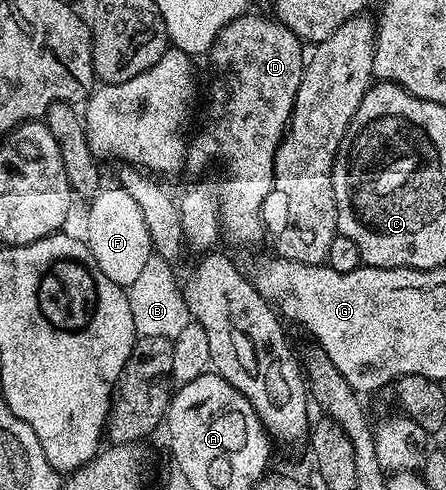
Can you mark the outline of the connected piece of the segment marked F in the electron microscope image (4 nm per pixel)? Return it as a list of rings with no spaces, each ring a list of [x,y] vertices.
[[[120,186],[104,187],[90,199],[83,236],[92,253],[98,273],[115,284],[128,287],[140,275],[153,252],[150,233],[144,223],[143,212],[127,191]]]

